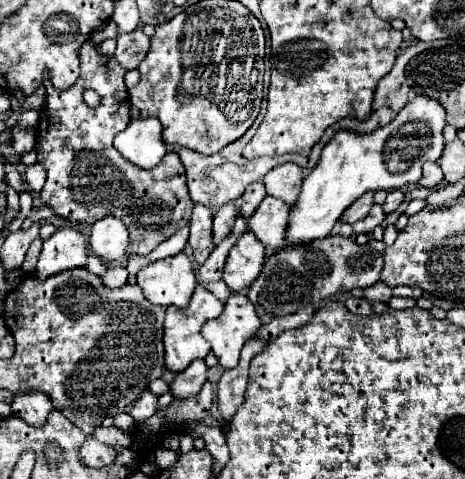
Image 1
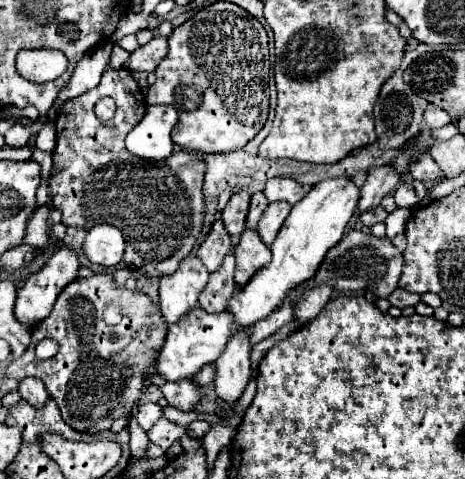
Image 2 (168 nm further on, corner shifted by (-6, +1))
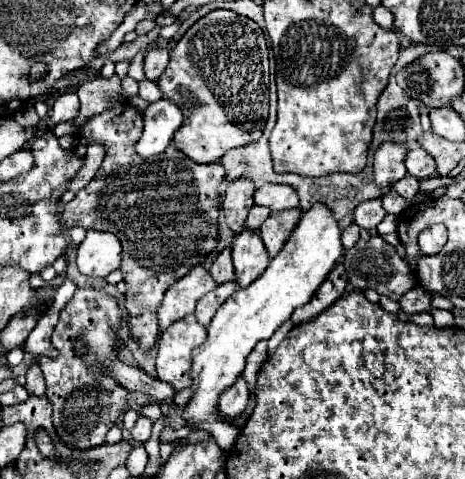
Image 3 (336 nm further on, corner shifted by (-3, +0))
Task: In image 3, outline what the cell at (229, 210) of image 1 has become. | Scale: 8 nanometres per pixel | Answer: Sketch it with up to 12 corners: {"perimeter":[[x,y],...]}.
{"perimeter":[[237,178],[223,196],[223,214],[235,234],[245,230],[255,184]]}

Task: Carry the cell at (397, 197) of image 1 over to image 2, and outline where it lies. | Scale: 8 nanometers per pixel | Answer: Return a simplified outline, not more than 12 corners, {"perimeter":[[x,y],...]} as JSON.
{"perimeter":[[402,183],[394,191],[396,207],[412,209],[420,199],[410,183]]}

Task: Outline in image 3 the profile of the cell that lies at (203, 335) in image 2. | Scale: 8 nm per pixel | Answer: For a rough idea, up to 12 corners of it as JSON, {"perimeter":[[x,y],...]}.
{"perimeter":[[187,316],[159,338],[157,378],[191,386],[191,350],[207,330]]}

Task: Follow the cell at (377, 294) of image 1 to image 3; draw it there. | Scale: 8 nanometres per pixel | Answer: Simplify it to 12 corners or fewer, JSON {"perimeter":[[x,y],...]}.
{"perimeter":[[423,288],[409,290],[401,300],[407,314],[433,312],[431,294]]}

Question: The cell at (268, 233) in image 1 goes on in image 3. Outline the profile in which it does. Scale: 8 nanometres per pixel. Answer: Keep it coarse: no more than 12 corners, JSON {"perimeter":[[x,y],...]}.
{"perimeter":[[301,208],[273,212],[259,234],[277,256],[301,218]]}

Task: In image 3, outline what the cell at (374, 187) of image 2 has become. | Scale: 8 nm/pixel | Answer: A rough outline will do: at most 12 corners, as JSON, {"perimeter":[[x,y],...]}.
{"perimeter":[[385,142],[375,152],[375,182],[389,190],[407,174],[407,148]]}

